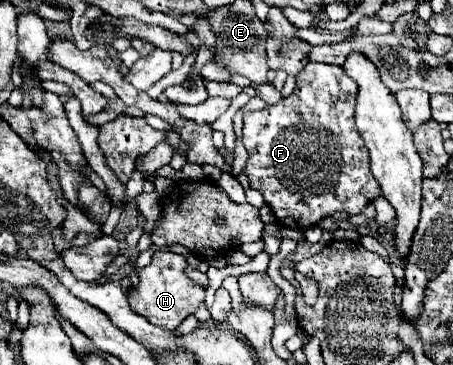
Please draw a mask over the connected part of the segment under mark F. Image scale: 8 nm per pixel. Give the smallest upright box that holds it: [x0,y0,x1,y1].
[243,64,381,230]

